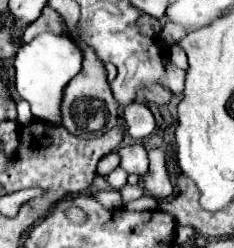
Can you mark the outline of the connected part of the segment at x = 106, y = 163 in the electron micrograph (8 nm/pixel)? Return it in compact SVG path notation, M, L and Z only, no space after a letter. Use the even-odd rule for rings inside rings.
M112 151L112 153L108 153L106 157L100 159L100 163L98 163L98 175L108 175L118 165L120 165L120 155L118 155L118 151Z

